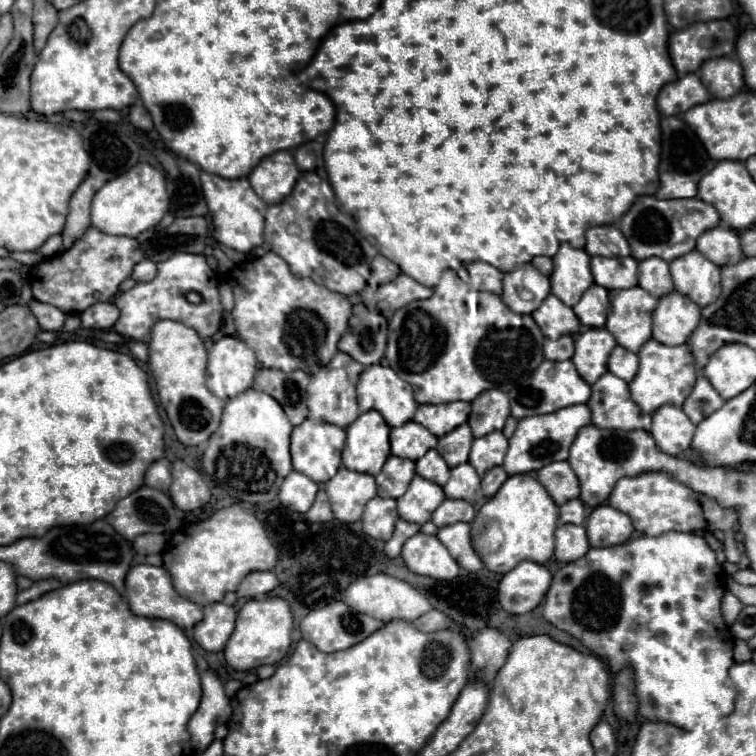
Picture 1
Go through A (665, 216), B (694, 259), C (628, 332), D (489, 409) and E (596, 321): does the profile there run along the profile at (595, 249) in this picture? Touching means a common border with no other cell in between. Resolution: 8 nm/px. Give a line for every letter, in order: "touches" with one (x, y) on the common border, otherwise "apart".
A: touches (624, 237)
B: apart
C: apart
D: apart
E: apart

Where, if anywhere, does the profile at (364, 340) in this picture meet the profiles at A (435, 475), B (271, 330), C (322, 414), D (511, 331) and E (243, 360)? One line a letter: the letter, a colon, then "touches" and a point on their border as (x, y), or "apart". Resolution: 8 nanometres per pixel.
A: apart
B: touches (347, 327)
C: touches (351, 357)
D: touches (386, 332)
E: apart

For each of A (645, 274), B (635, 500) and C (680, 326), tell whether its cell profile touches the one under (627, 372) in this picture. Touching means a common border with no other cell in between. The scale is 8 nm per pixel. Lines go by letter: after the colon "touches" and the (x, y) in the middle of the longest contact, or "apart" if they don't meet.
A: apart
B: apart
C: apart

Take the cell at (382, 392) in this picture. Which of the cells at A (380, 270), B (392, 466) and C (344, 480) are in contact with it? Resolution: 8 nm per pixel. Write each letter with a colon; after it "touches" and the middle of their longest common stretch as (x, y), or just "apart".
A: apart
B: apart
C: apart

